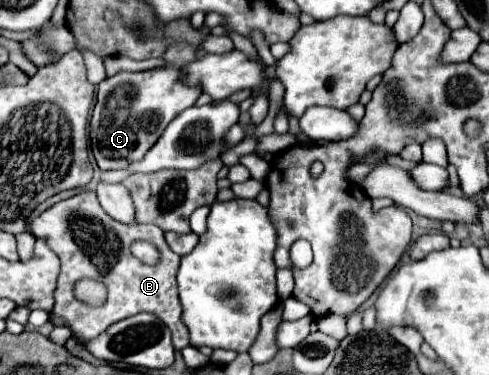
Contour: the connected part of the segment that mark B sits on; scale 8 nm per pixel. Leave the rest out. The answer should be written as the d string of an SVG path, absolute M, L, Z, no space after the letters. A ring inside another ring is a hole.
M82 192L54 204L50 210L34 218L34 224L30 224L30 228L36 238L48 242L48 246L58 254L62 262L58 288L54 292L56 304L52 312L58 318L62 318L78 338L82 340L96 338L98 334L104 334L106 328L110 328L114 322L120 322L140 312L152 312L172 330L172 342L176 350L182 350L190 344L190 332L182 322L182 304L178 300L178 286L176 286L180 256L170 250L170 246L164 240L164 232L160 232L158 226L154 224L122 226L122 222L114 222L114 218L110 218L102 210L94 192ZM134 240L148 240L156 244L156 248L162 254L160 264L148 266L136 260L130 254L130 244ZM80 278L100 280L108 288L108 300L104 302L104 306L100 306L100 310L84 306L80 300L74 298L74 282L78 282Z

